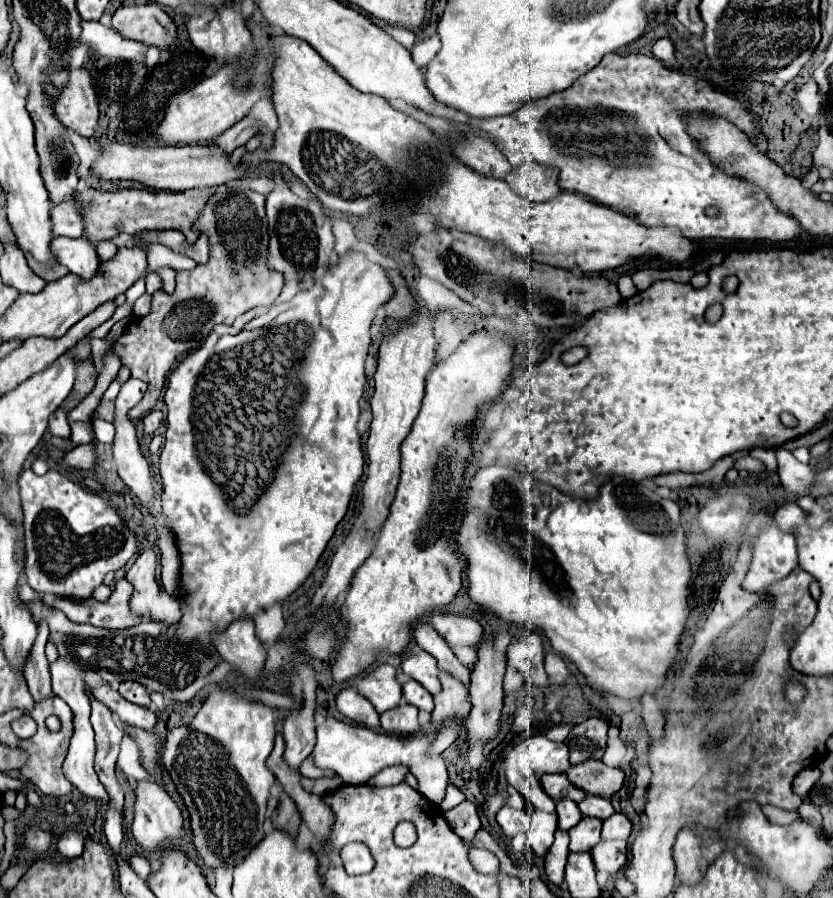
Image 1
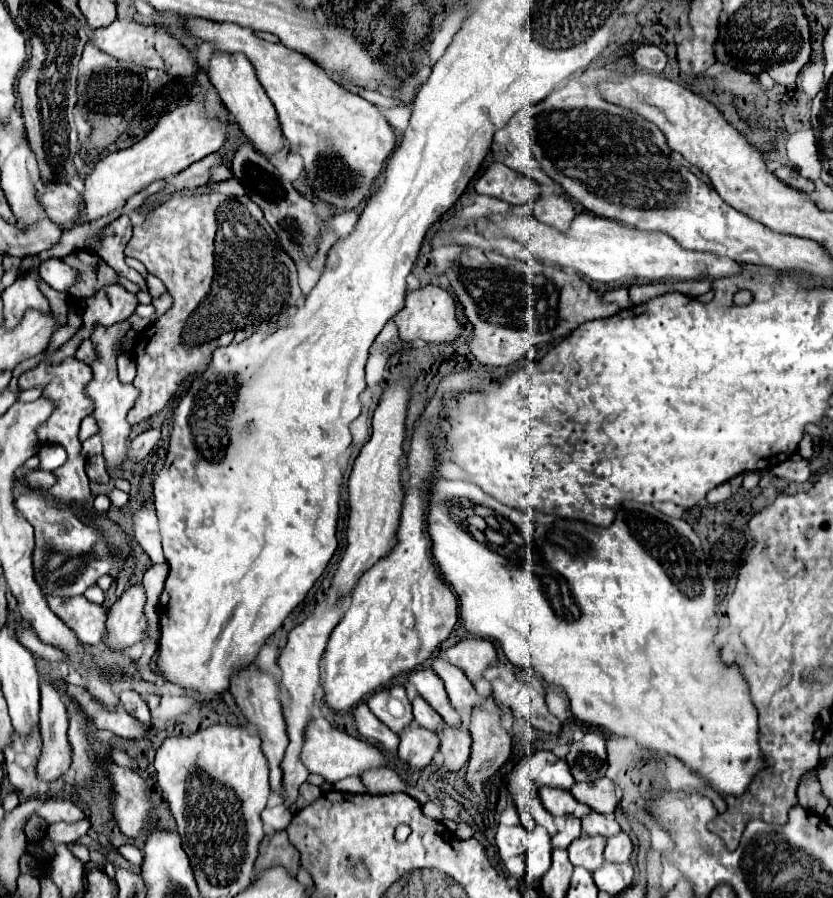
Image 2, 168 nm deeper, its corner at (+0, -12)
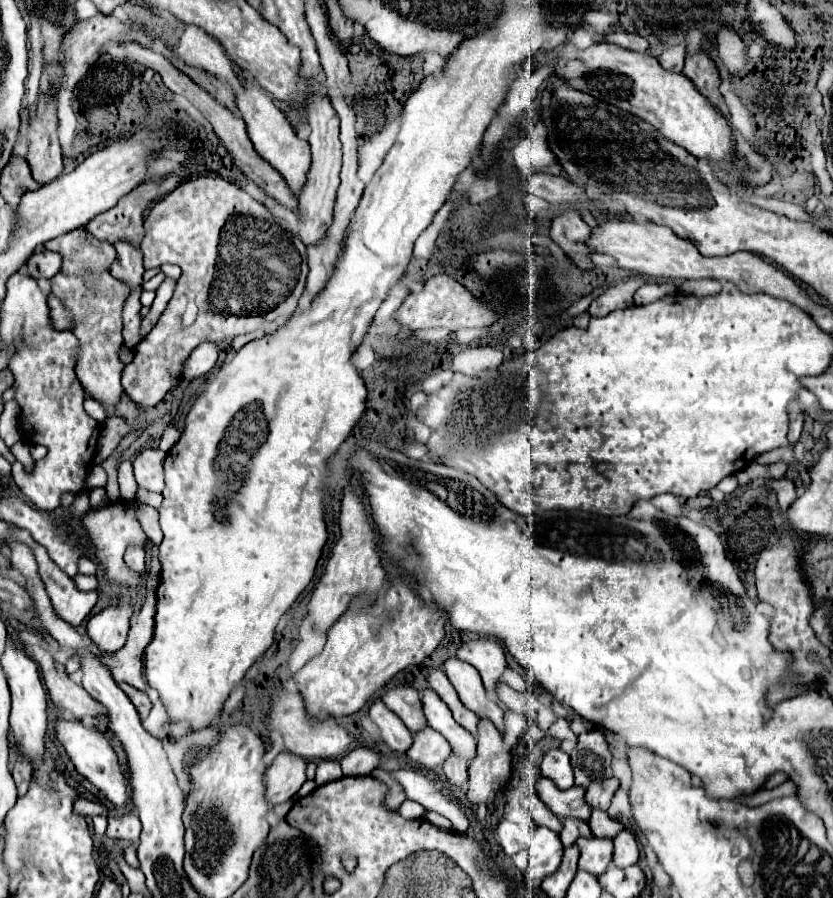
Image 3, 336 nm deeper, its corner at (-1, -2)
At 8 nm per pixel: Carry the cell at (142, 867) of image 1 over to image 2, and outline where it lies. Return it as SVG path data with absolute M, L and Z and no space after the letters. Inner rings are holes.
M126 844L126 846L120 846L118 852L120 852L132 866L140 866L140 864L142 864L142 852L140 852L136 846Z

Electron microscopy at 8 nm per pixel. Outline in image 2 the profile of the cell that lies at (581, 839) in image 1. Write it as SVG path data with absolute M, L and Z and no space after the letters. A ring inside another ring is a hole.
M580 836L568 846L568 856L574 866L582 866L588 872L596 872L604 860L602 852L606 846L606 838L602 836Z

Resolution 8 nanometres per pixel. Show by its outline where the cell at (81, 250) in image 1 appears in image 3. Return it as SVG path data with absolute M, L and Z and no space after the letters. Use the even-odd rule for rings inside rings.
M37 250L27 260L27 272L31 278L53 278L61 270L61 256L51 250Z

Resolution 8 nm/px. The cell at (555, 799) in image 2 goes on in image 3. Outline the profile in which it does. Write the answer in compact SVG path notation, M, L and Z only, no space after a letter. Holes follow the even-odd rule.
M539 778L537 782L537 792L543 804L559 818L573 816L581 820L589 820L591 808L585 802L585 788L573 786L569 790L559 790L549 778Z

